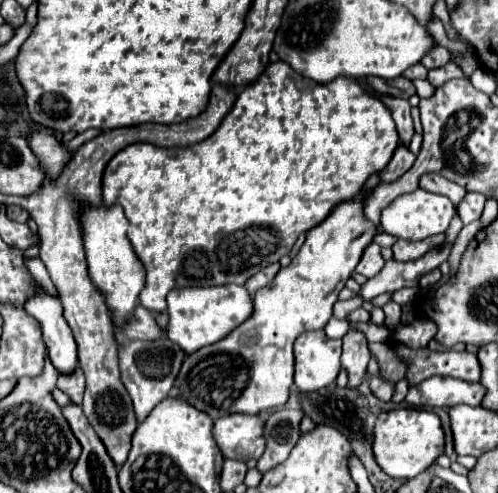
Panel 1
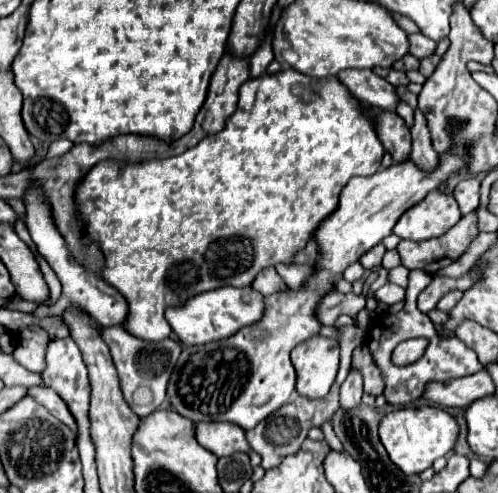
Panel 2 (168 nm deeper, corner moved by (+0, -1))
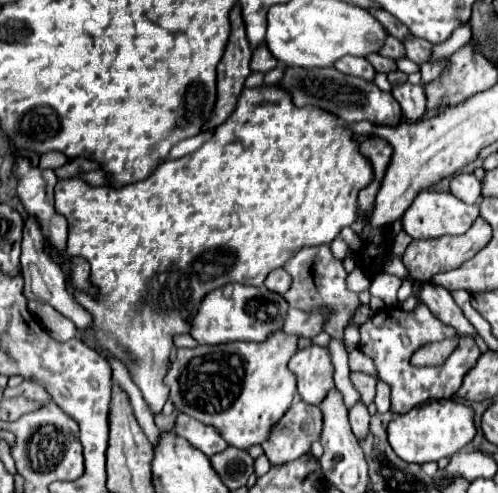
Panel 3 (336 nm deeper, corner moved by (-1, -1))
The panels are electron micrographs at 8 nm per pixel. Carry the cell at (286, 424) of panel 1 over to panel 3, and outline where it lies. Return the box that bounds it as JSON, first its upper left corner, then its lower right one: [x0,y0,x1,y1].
[261,402,323,466]

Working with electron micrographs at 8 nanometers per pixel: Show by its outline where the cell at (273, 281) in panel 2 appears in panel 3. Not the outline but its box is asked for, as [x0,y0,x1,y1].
[263,268,291,294]

